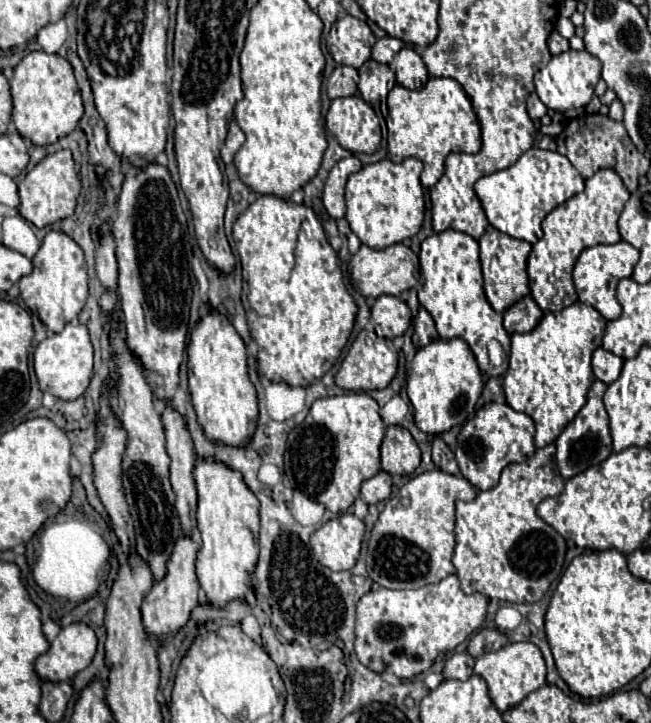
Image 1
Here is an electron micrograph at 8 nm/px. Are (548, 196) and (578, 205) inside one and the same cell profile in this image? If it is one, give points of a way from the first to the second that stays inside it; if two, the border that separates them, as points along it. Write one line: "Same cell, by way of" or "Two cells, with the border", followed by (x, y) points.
Two cells, with the border (542, 223), (545, 217), (554, 211), (554, 208), (557, 208), (560, 204), (565, 204), (566, 200), (581, 194), (585, 190), (585, 179)

